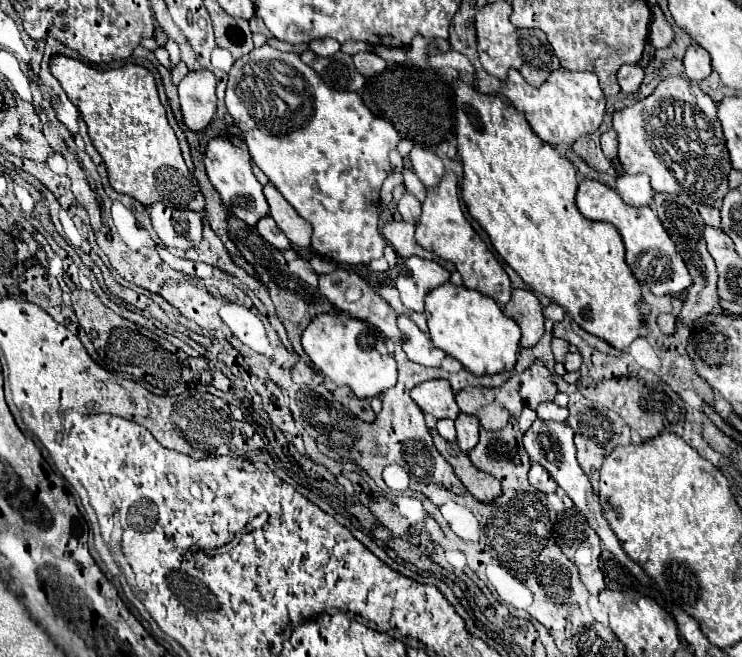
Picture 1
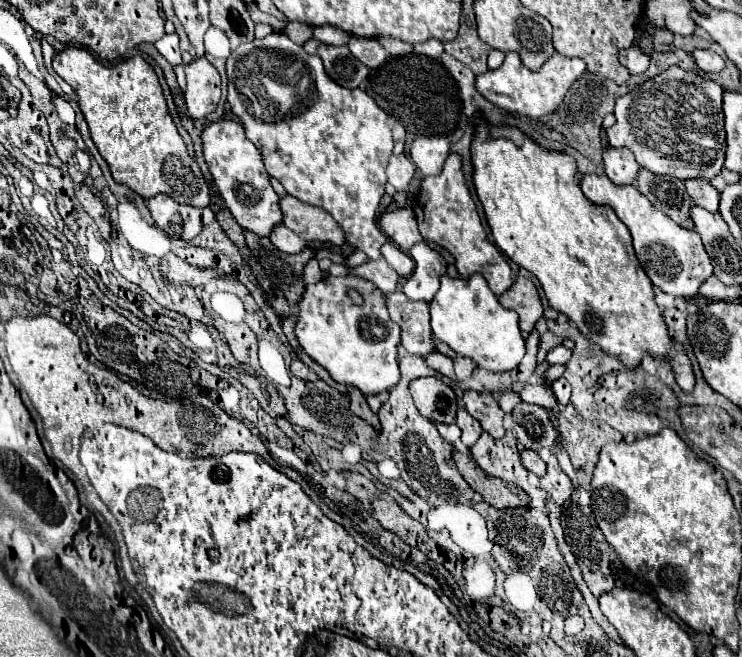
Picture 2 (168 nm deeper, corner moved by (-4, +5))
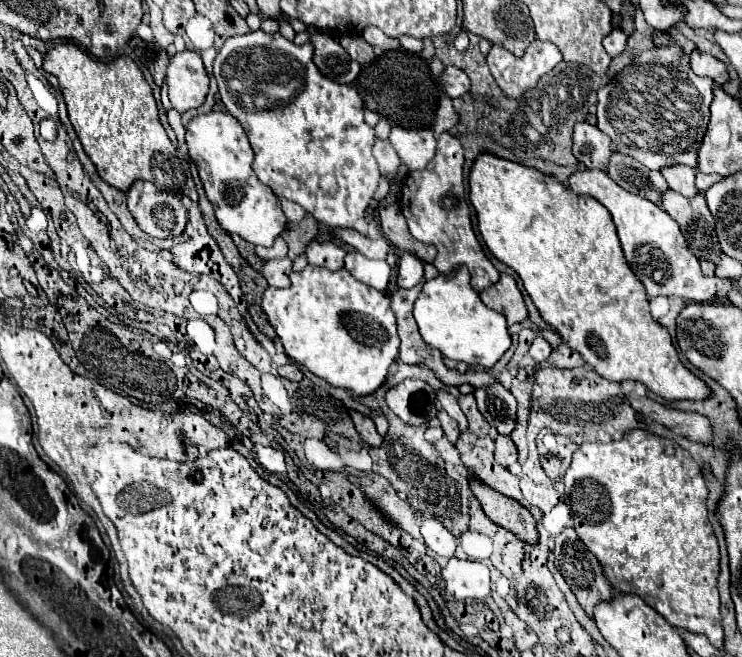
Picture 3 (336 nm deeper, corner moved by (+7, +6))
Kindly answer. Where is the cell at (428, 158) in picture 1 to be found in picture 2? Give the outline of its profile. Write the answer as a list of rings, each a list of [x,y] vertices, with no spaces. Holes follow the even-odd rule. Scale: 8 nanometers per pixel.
[[[442,135],[416,137],[410,145],[410,157],[424,175],[438,175],[450,153],[450,139]]]

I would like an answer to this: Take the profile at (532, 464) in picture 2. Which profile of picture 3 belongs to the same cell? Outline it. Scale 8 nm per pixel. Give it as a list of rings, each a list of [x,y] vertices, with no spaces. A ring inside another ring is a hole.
[[[499,436],[495,440],[495,460],[509,468],[513,464],[517,464],[517,458],[519,458],[519,452],[517,452],[517,446],[513,444],[511,438],[505,438],[505,436]]]

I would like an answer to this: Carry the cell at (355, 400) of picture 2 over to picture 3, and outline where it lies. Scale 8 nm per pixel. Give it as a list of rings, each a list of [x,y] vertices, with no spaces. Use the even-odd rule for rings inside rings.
[[[351,410],[349,416],[353,418],[353,424],[355,424],[357,432],[361,434],[361,438],[363,438],[369,446],[375,446],[375,448],[381,446],[383,436],[377,432],[377,428],[375,428],[375,424],[373,424],[373,420],[371,420],[369,416],[363,416],[361,412],[355,412],[355,410]]]

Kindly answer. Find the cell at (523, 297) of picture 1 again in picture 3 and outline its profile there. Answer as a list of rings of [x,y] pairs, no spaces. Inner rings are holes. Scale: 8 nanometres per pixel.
[[[501,274],[499,282],[487,290],[483,290],[481,300],[487,308],[501,312],[507,318],[507,324],[513,326],[515,322],[523,322],[527,318],[527,306],[523,302],[521,290],[517,282],[509,274]]]

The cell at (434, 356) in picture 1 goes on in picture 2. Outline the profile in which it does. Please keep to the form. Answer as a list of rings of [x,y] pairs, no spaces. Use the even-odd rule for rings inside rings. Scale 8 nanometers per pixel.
[[[442,353],[428,355],[428,357],[426,357],[426,363],[428,363],[432,369],[436,369],[438,373],[442,373],[444,377],[448,377],[448,379],[454,379],[454,363],[452,363],[452,359],[444,357]]]

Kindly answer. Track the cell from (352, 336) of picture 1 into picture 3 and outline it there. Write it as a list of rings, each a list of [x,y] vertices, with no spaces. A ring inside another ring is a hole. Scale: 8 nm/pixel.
[[[305,266],[289,278],[291,288],[267,288],[261,302],[283,342],[285,354],[315,376],[351,390],[355,396],[367,396],[381,388],[399,350],[389,294],[365,286],[345,268],[333,272],[319,266]]]

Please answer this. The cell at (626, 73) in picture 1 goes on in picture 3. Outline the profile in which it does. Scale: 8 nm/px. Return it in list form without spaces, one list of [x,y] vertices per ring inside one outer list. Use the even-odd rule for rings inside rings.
[[[613,28],[613,32],[605,38],[603,46],[605,46],[605,50],[607,50],[607,54],[609,54],[611,58],[621,56],[621,54],[627,50],[627,36],[625,36],[625,32]]]

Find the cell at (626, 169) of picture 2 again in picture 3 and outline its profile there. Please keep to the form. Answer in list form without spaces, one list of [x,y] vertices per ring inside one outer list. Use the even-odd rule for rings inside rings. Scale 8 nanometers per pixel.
[[[587,122],[575,126],[573,132],[573,154],[587,168],[607,170],[609,158],[613,154],[613,144],[607,134],[603,134],[597,126]]]

